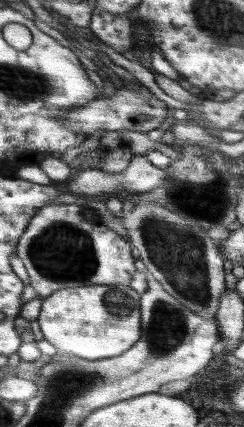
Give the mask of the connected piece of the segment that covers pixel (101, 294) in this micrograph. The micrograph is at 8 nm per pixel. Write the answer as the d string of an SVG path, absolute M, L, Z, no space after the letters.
M125 284L82 285L73 289L57 290L56 293L52 293L49 297L42 299L37 320L44 335L44 340L53 344L60 353L92 361L117 357L119 354L128 352L141 339L140 294L138 294L137 290Z

